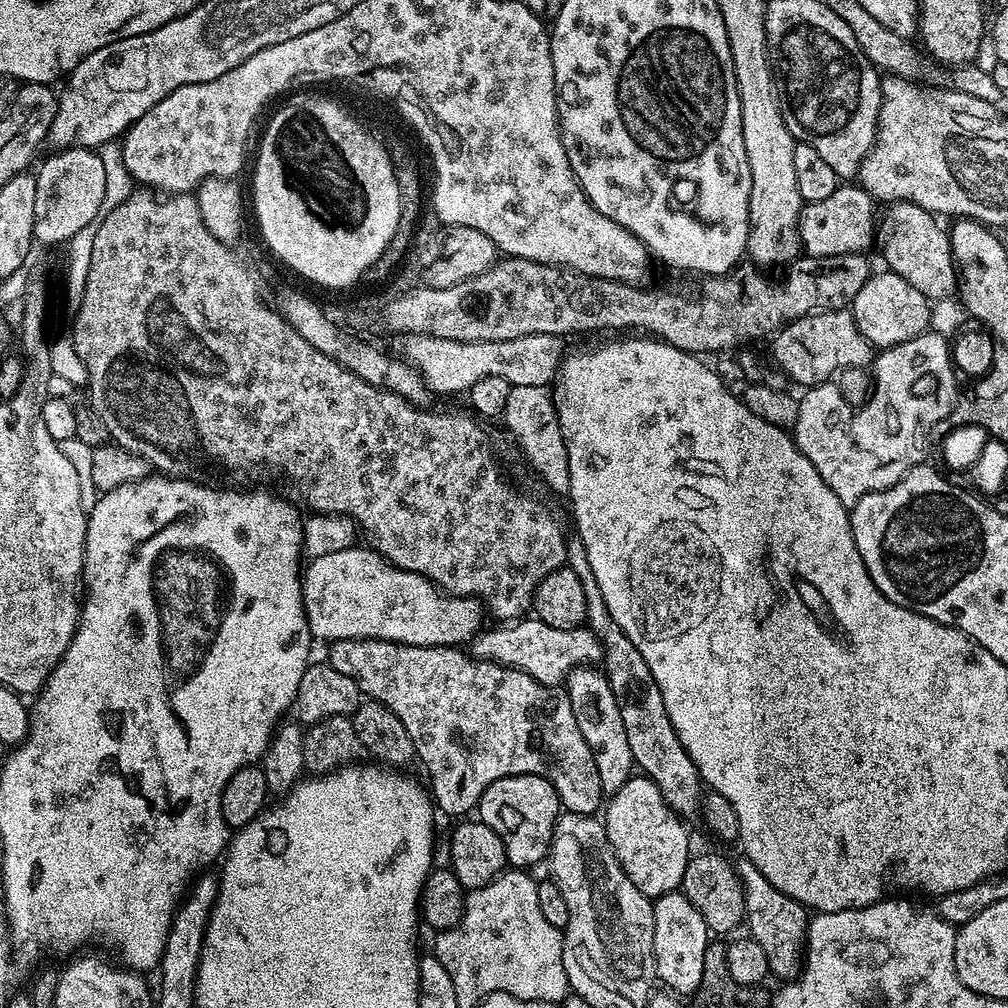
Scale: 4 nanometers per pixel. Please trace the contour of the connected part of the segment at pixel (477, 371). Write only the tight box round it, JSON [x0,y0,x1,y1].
[403,334,566,393]

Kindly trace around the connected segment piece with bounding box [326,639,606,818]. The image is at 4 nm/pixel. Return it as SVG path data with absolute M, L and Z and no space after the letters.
M337 640L335 643L331 645L332 648L328 652L328 656L326 656L326 662L331 668L334 670L339 670L340 673L346 674L346 678L354 678L354 682L359 686L361 693L369 700L376 700L382 706L386 706L393 712L393 714L398 718L398 722L402 722L402 726L406 726L406 734L410 734L410 742L414 746L414 750L416 751L415 759L417 761L421 760L424 763L424 768L428 771L428 780L427 783L430 785L430 795L434 801L435 807L437 809L440 808L445 812L448 816L460 816L456 818L464 818L469 815L468 812L477 807L479 805L480 799L482 798L482 794L484 793L490 785L494 782L498 782L498 778L510 778L511 776L547 776L548 781L552 783L554 786L554 790L558 794L558 798L560 799L561 805L569 812L577 812L578 814L582 814L583 816L590 816L596 813L599 813L602 808L602 801L605 799L606 794L602 790L602 786L600 785L600 779L598 778L598 766L594 766L594 754L590 750L590 746L586 746L586 738L582 738L582 730L578 730L578 718L574 718L574 706L570 702L570 698L568 697L567 691L563 687L553 686L551 684L543 684L542 682L538 682L534 678L530 678L530 674L526 674L522 670L518 670L517 668L506 668L502 664L496 664L492 660L477 660L475 656L469 654L467 651L461 650L456 646L441 646L435 648L434 646L410 646L409 644L399 644L398 642L394 642L393 640Z

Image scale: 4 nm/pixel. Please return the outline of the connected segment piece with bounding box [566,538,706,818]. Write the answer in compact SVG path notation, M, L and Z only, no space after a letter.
M569 539L566 564L574 570L574 574L578 574L582 590L586 590L586 624L604 646L602 668L608 677L610 690L614 690L614 698L622 714L622 726L626 726L626 742L630 742L633 765L658 785L662 798L677 816L699 817L702 812L702 797L706 792L700 772L694 766L690 754L686 754L666 714L666 702L662 702L662 690L658 690L658 682L654 682L650 666L646 666L642 654L638 654L638 646L634 646L634 642L630 642L626 634L622 634L622 626L618 626L618 622L610 618L610 610L606 610L606 598L602 598L602 590L598 590L598 582L590 570L590 558L586 558L586 550L580 539Z

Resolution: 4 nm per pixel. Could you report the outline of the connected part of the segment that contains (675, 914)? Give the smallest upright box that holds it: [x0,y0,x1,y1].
[652,890,710,998]

